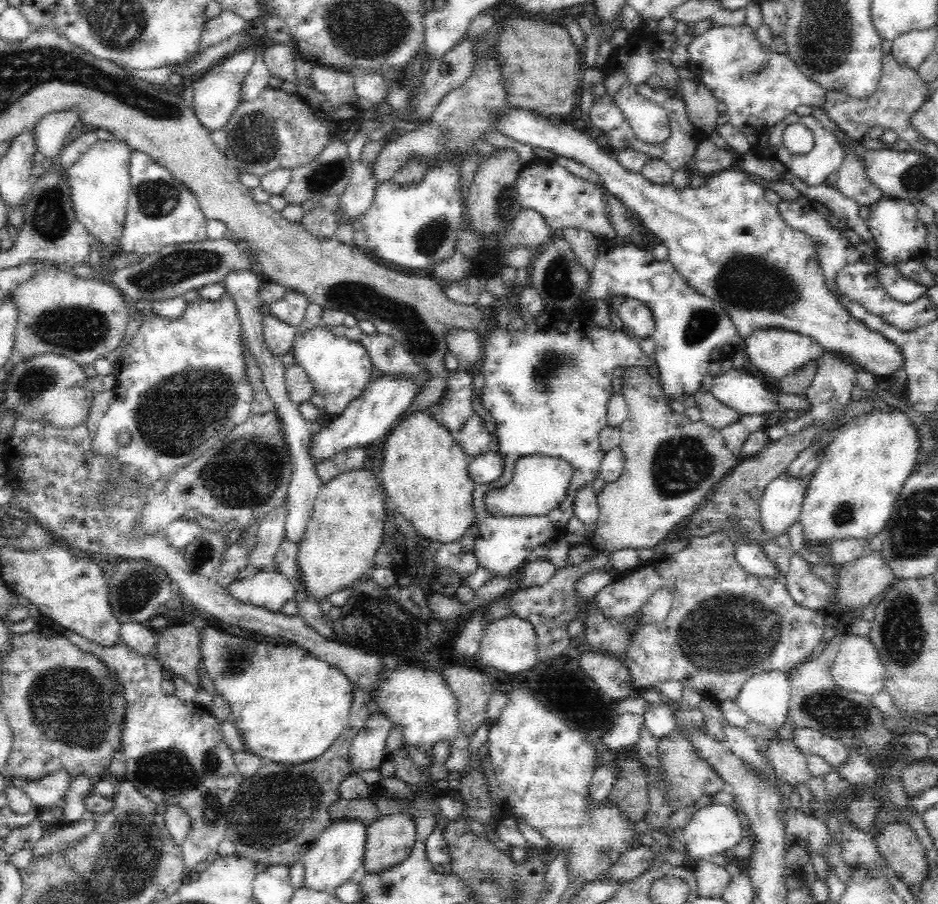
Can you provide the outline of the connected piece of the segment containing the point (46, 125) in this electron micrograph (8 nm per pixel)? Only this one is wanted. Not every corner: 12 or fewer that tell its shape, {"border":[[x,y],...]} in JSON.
{"border":[[76,112],[48,114],[34,128],[34,148],[58,160],[80,122]]}

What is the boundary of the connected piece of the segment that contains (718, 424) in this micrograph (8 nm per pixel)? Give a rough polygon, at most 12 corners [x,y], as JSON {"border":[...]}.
{"border":[[708,388],[696,396],[702,422],[720,430],[740,416]]}

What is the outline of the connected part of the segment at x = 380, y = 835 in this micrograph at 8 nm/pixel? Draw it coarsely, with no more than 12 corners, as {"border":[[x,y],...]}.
{"border":[[410,812],[374,820],[362,870],[380,874],[412,854]]}

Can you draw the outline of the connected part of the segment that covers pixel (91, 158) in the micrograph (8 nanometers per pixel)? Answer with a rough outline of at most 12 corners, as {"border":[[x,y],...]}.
{"border":[[96,140],[66,170],[78,220],[116,254],[132,148]]}

